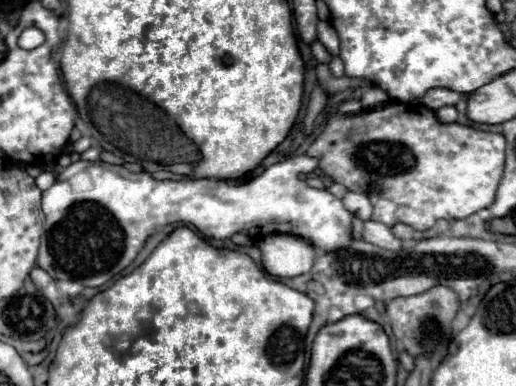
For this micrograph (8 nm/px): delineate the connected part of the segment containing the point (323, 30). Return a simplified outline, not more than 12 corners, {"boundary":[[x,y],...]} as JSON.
{"boundary":[[318,22],[318,40],[338,56],[338,34],[330,22]]}

